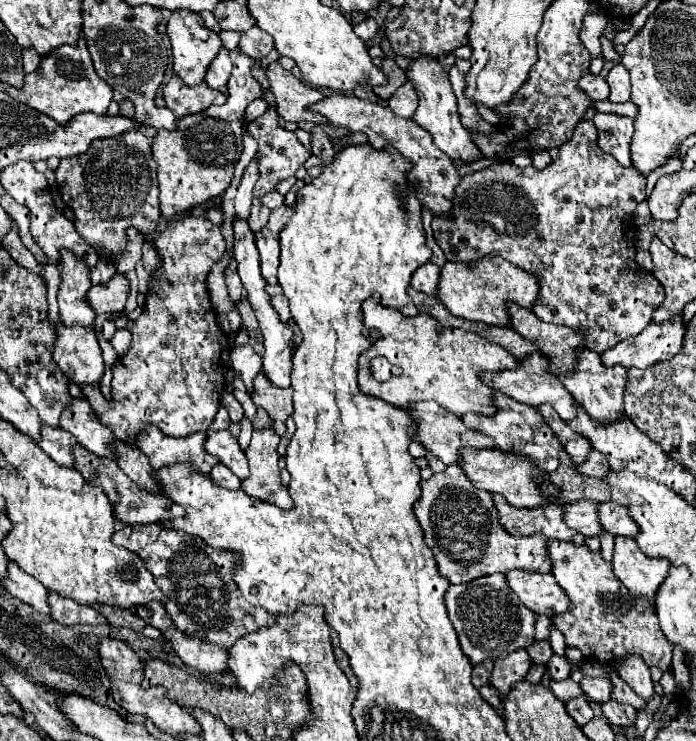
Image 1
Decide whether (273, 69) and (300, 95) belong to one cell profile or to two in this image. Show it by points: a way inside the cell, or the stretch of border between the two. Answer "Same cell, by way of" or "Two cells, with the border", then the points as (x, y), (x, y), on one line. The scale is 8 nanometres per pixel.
Same cell, by way of (297, 96)

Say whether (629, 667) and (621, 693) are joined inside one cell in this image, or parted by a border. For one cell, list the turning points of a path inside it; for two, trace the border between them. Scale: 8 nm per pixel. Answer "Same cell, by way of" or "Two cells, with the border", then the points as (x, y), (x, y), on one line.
Two cells, with the border (615, 673), (647, 703)

